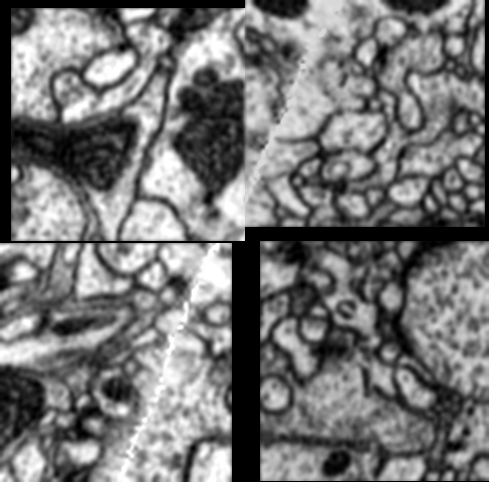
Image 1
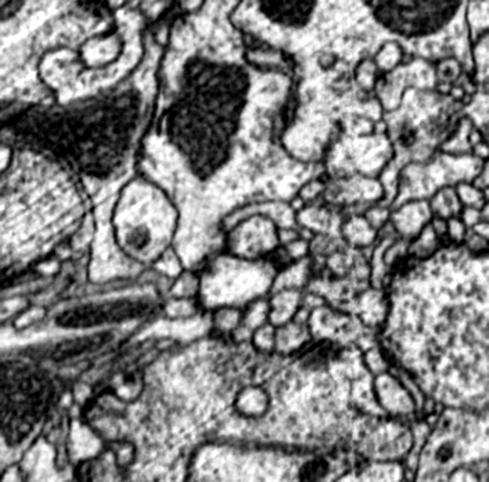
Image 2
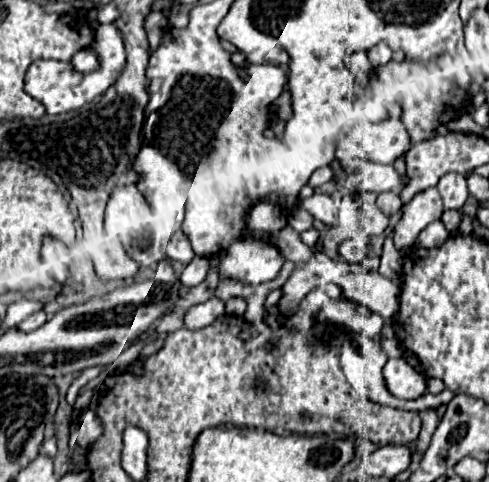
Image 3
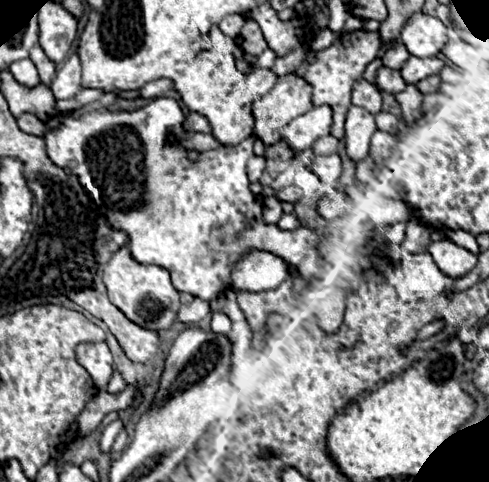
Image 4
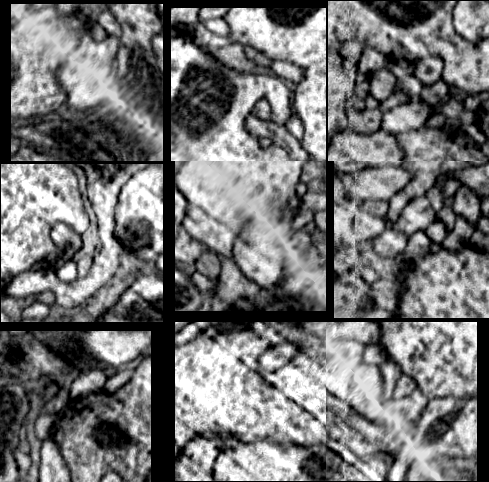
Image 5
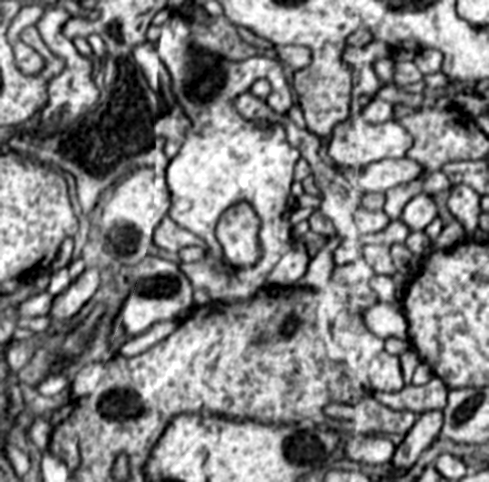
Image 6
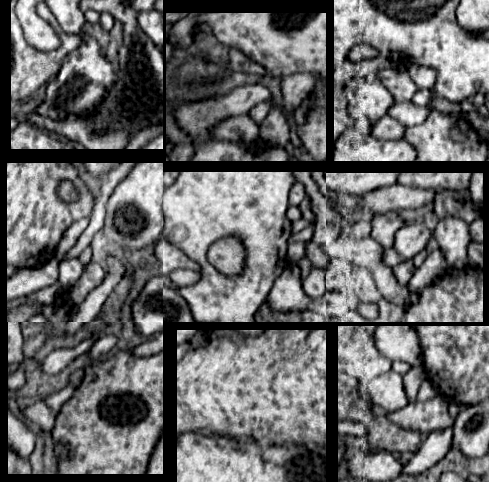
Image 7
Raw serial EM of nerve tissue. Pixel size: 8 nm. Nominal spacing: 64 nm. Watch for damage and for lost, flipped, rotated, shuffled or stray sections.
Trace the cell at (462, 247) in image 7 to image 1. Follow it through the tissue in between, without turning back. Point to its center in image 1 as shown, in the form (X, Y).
(474, 174)

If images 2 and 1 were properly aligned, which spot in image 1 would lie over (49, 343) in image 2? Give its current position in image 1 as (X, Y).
(33, 352)

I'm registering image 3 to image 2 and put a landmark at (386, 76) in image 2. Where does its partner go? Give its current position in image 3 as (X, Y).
(382, 70)

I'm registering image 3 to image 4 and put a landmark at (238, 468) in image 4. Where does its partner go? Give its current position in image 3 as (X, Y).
(100, 403)

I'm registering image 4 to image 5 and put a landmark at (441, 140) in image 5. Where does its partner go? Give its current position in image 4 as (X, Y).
(334, 47)

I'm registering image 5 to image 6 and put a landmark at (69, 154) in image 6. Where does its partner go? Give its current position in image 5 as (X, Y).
(88, 147)

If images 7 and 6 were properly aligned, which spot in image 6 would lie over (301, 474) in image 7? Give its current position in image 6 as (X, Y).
(292, 450)

